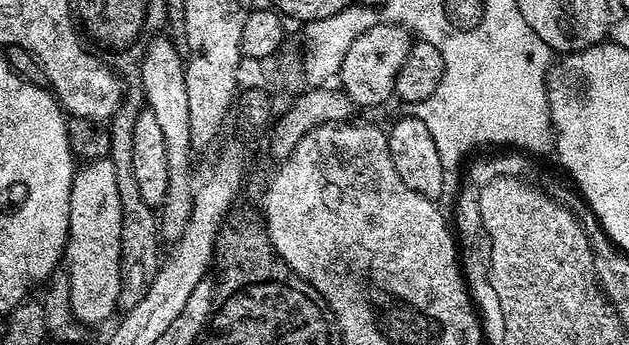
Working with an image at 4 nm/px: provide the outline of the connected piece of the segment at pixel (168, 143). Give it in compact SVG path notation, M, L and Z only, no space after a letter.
M155 37L143 55L143 64L139 67L139 77L143 81L141 90L146 106L155 114L161 130L165 133L165 157L169 161L169 187L165 193L165 201L159 215L159 229L164 240L178 241L185 233L187 222L191 216L191 200L193 198L193 182L191 183L191 154L193 148L189 137L189 93L185 89L184 56L167 39Z

